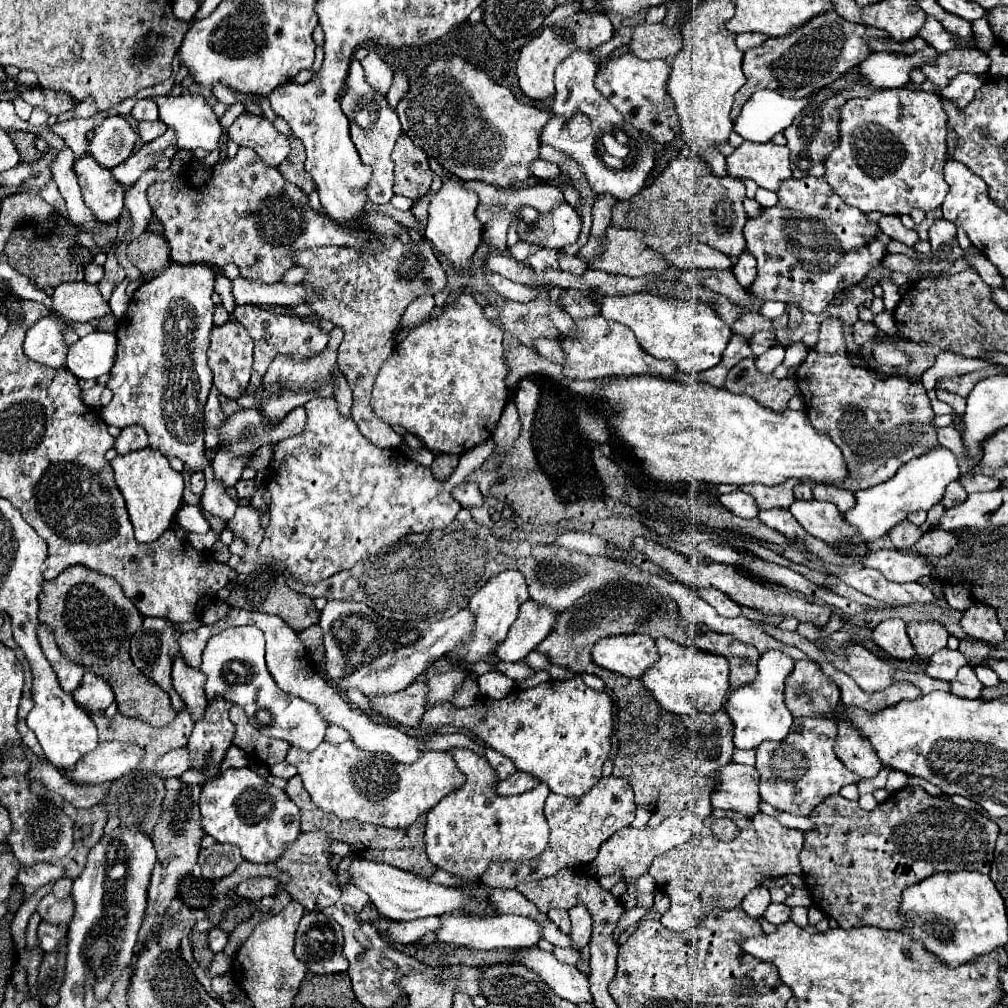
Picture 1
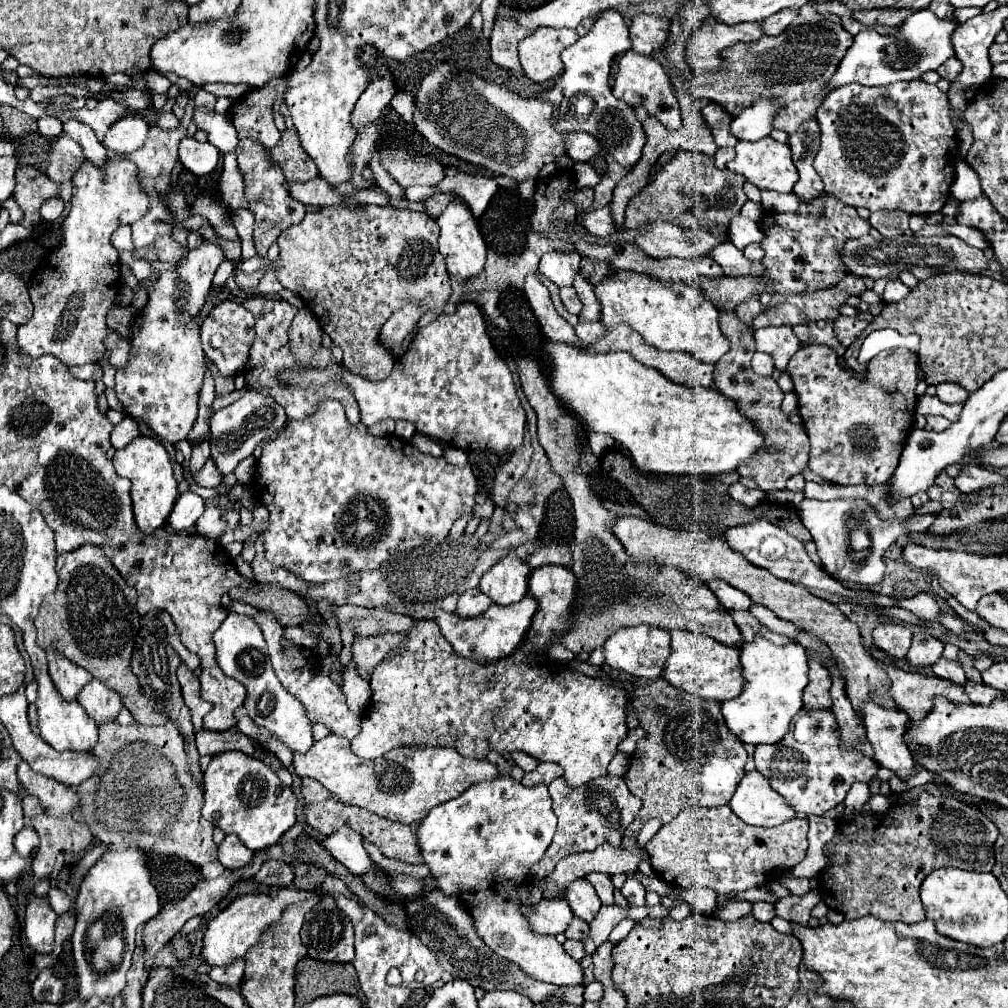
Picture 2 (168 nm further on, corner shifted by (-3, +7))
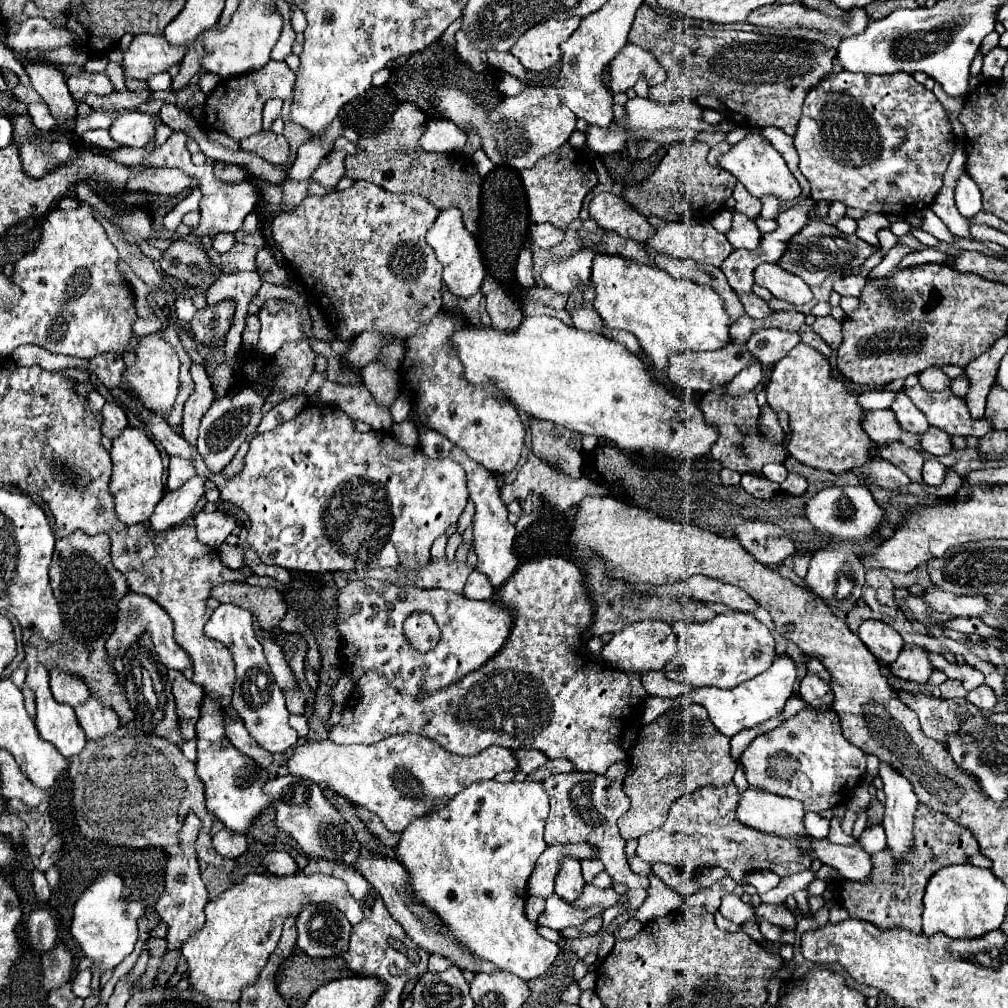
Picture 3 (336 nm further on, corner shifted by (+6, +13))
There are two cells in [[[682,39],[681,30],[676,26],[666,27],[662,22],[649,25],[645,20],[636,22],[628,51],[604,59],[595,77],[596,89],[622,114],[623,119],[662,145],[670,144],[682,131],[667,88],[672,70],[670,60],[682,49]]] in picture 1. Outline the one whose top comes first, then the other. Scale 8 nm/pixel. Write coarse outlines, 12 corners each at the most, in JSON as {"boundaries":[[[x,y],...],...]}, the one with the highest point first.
{"boundaries":[[[636,22],[628,51],[642,60],[672,60],[682,33],[662,22]],[[626,51],[595,86],[628,124],[666,145],[682,131],[669,60]]]}

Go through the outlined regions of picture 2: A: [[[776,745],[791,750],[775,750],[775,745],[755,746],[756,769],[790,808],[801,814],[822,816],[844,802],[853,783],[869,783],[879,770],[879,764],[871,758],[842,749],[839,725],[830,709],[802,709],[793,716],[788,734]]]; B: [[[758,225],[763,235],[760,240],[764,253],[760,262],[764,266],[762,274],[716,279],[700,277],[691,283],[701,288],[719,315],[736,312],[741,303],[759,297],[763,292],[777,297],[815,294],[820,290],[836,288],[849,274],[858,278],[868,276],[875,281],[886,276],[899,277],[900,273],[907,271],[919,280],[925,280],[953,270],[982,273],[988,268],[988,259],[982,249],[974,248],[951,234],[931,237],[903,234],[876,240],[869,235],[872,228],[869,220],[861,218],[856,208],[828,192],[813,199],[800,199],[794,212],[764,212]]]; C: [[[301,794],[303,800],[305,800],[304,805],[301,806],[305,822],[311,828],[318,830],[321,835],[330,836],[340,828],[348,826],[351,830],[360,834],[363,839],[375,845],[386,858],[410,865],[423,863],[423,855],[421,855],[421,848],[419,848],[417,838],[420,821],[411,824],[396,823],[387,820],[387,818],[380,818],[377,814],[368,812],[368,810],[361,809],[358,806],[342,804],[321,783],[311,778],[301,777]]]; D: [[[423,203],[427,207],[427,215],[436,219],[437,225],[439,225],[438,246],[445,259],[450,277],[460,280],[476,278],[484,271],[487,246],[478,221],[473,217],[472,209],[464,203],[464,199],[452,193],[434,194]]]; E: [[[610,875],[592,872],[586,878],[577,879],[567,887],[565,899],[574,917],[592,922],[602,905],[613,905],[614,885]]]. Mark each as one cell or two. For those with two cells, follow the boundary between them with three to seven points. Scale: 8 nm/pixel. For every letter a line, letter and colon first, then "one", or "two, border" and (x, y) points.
A: one
B: two, border (868, 235), (849, 240), (841, 250), (843, 263), (848, 274)
C: one
D: two, border (463, 202), (455, 198), (441, 211), (436, 219)
E: two, border (586, 878), (594, 891), (602, 904)

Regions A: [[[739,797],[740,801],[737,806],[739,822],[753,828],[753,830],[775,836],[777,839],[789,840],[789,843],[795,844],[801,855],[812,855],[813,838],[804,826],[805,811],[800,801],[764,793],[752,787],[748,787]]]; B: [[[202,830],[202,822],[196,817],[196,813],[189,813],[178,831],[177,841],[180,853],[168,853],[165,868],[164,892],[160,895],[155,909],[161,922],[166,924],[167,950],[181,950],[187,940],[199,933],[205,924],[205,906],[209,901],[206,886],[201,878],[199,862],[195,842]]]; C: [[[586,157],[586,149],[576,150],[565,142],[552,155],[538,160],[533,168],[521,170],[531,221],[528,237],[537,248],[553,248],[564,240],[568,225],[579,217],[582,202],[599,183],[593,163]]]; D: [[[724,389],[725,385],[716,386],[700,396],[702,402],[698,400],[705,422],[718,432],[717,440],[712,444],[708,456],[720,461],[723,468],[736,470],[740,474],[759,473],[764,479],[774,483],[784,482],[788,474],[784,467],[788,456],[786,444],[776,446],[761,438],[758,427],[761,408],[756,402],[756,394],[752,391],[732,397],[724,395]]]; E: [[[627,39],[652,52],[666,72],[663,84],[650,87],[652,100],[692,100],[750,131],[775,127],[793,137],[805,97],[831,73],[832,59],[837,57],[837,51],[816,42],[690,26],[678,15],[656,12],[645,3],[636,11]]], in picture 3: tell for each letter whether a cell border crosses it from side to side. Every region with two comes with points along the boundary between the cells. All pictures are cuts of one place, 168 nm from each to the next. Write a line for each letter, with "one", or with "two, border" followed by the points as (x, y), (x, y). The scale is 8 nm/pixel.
A: one
B: one
C: two, border (531, 223), (549, 222), (564, 231)
D: two, border (783, 463), (766, 463), (759, 470), (759, 473)
E: one

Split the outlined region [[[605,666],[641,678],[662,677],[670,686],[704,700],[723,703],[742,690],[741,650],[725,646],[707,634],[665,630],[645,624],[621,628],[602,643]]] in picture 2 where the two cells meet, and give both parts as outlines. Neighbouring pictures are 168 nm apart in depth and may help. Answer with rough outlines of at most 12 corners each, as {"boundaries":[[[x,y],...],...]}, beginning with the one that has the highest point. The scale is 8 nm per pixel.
{"boundaries":[[[640,624],[602,643],[605,666],[659,678],[670,631]],[[670,631],[662,678],[719,703],[740,694],[739,648]]]}

